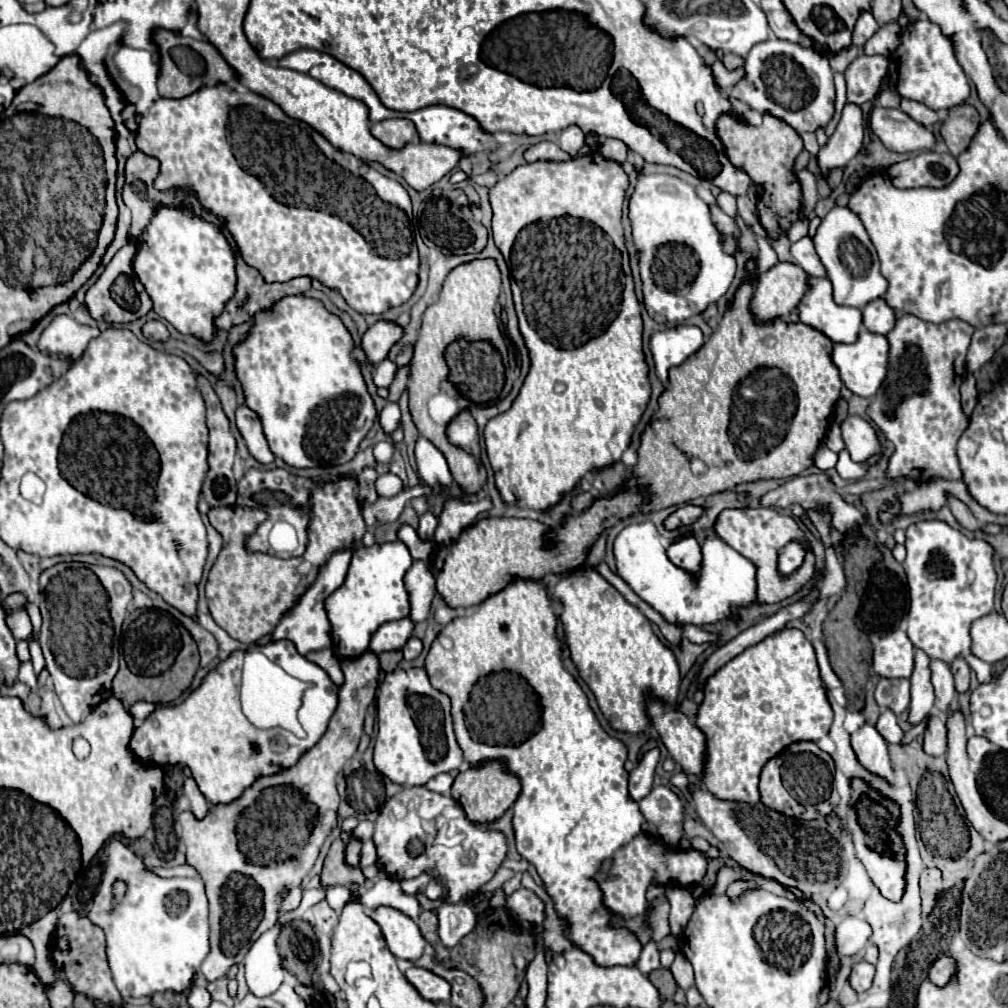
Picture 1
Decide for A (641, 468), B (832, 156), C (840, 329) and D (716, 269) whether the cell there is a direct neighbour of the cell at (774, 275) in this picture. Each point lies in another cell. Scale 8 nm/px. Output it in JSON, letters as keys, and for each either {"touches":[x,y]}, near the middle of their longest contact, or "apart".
{"A":{"touches":[754,314]},"B":"apart","C":{"touches":[806,292]},"D":"apart"}

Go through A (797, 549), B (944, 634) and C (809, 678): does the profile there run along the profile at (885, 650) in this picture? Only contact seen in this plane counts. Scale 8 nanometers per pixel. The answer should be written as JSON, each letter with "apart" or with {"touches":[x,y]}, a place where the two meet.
{"A":"apart","B":{"touches":[908,638]},"C":"apart"}

